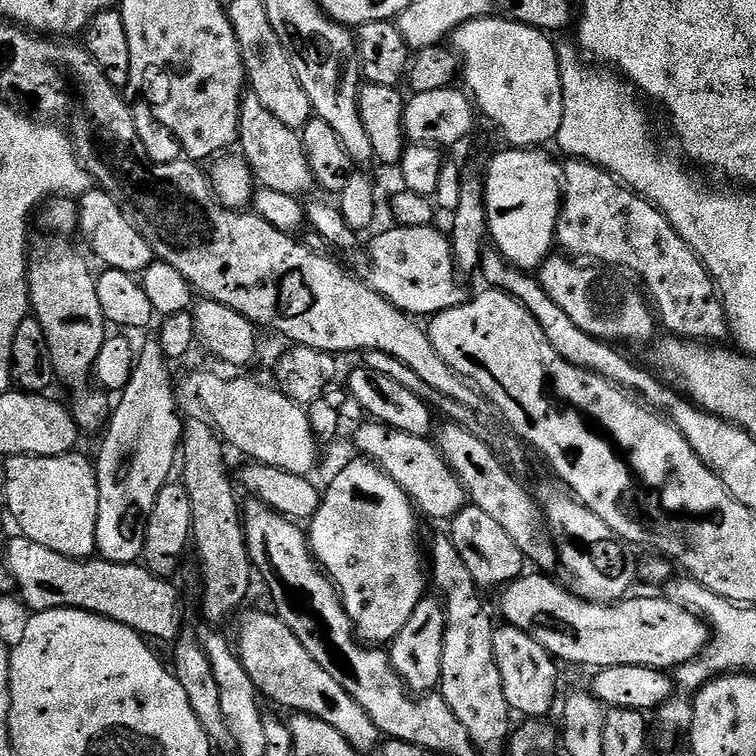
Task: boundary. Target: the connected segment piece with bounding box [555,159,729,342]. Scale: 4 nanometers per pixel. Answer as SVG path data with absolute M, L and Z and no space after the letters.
M569 159L567 163L562 168L562 207L556 223L555 243L559 251L569 257L599 262L604 266L613 264L616 268L625 268L640 276L641 282L648 287L647 299L665 333L679 336L682 340L723 341L720 339L727 337L729 330L720 291L698 254L680 237L678 230L670 226L659 208L645 200L640 193L621 184L605 168L587 164L584 160Z

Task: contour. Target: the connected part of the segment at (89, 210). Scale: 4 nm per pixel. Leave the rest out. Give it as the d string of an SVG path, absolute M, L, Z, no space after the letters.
M93 186L86 195L79 197L77 210L78 236L92 247L92 252L104 263L105 269L113 272L143 274L154 261L152 247L132 225L118 202L99 186Z

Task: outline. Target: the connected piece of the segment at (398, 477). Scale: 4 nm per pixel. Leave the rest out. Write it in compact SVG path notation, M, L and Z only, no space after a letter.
M379 422L367 423L356 432L356 448L360 451L357 453L394 478L423 515L425 512L432 520L451 522L465 508L466 493L452 467L444 461L439 447L423 436L398 432Z

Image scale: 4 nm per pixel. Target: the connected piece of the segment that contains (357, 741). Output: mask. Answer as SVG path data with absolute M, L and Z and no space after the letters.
M245 611L239 617L240 620L240 648L238 644L238 655L246 674L256 684L256 691L261 697L273 700L276 704L281 704L284 708L289 708L289 713L313 716L326 726L334 726L342 738L355 748L357 753L364 754L377 747L381 739L380 731L370 722L366 710L306 654L306 646L294 638L290 626L286 626L280 621L279 616L268 612L248 612Z

